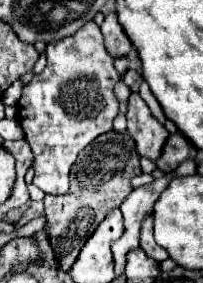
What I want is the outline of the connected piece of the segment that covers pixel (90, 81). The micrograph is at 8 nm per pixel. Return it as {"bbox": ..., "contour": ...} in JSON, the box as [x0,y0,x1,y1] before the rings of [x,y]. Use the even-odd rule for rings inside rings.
{"bbox":[17,22,121,194],"contour":[[[87,22],[75,36],[67,36],[59,42],[47,44],[45,70],[41,74],[35,74],[33,80],[23,86],[23,96],[17,102],[19,124],[25,132],[25,140],[35,154],[33,184],[45,194],[65,194],[69,190],[69,170],[77,154],[99,134],[113,130],[113,118],[117,116],[119,108],[113,86],[119,82],[119,78],[121,76],[113,66],[113,58],[107,56],[107,48],[103,48],[103,34],[99,32],[99,26],[95,22]]]}

